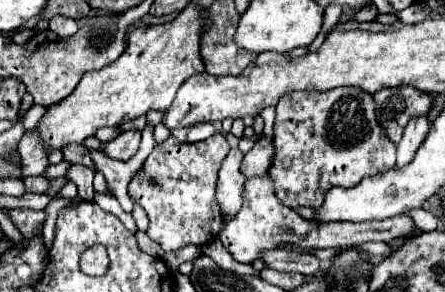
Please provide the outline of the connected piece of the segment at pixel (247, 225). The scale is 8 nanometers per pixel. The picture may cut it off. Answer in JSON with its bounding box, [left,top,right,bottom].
[218,176,418,264]

